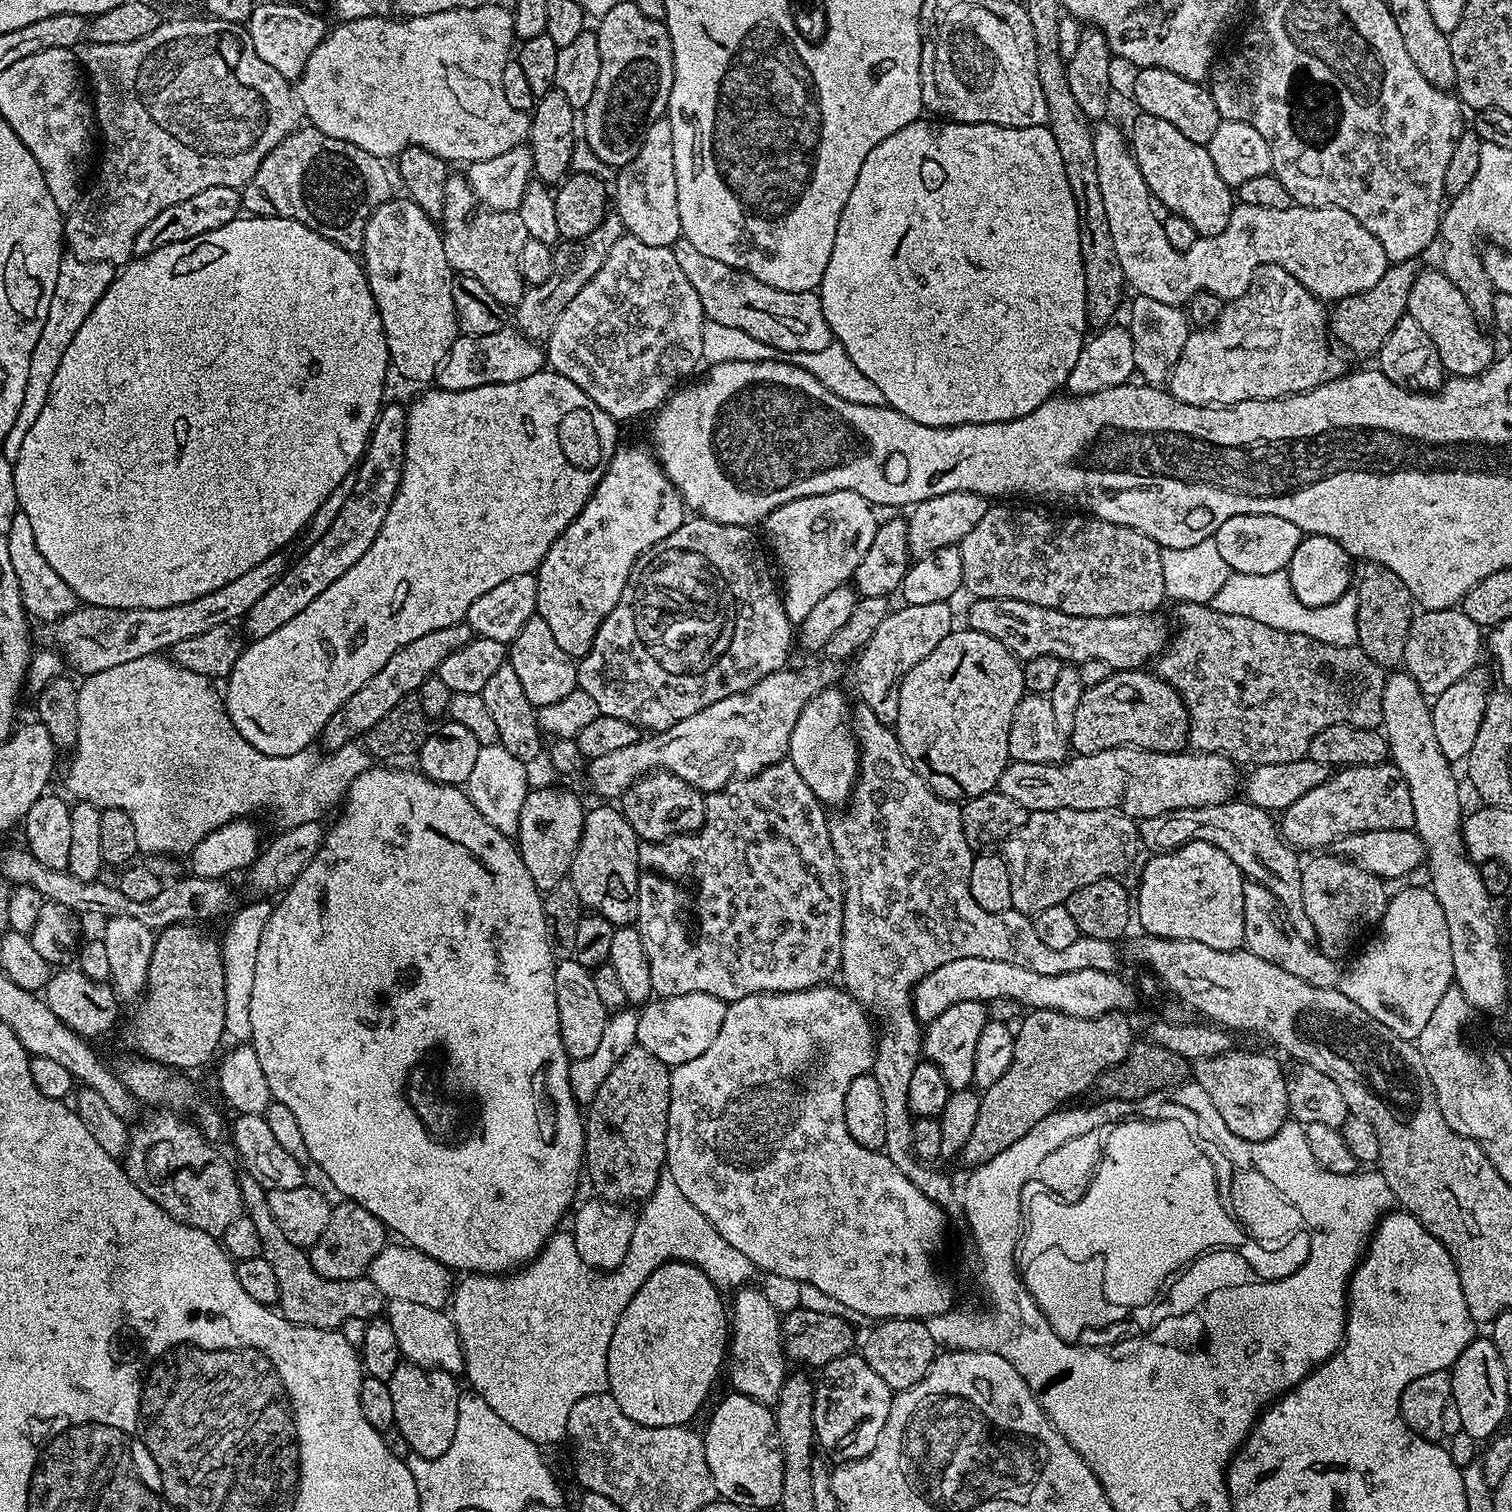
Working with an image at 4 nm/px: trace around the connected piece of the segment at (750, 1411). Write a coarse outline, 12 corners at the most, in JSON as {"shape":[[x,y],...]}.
{"shape":[[729,1394],[703,1429],[719,1499],[782,1498],[773,1409]]}

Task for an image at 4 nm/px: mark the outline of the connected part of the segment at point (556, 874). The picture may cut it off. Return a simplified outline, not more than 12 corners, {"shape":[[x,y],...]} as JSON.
{"shape":[[529,791],[515,834],[541,894],[572,871],[586,804]]}

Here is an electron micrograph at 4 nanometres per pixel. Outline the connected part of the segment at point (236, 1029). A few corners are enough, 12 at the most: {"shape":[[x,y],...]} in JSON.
{"shape":[[260,898],[222,936],[224,1031],[252,1039],[258,942],[273,905]]}

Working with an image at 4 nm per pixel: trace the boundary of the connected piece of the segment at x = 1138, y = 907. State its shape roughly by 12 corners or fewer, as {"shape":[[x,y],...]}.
{"shape":[[1218,846],[1160,850],[1134,916],[1149,936],[1244,943],[1246,877]]}

